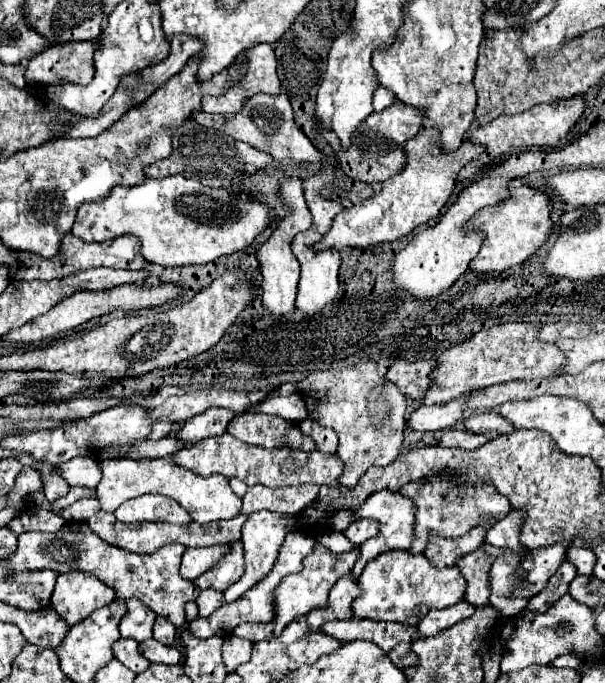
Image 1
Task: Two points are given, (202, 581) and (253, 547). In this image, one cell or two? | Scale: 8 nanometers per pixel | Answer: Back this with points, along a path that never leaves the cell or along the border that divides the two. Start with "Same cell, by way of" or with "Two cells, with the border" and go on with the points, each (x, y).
Two cells, with the border (223, 592), (226, 589), (229, 589), (244, 574), (245, 565), (243, 558), (243, 543), (241, 540)

